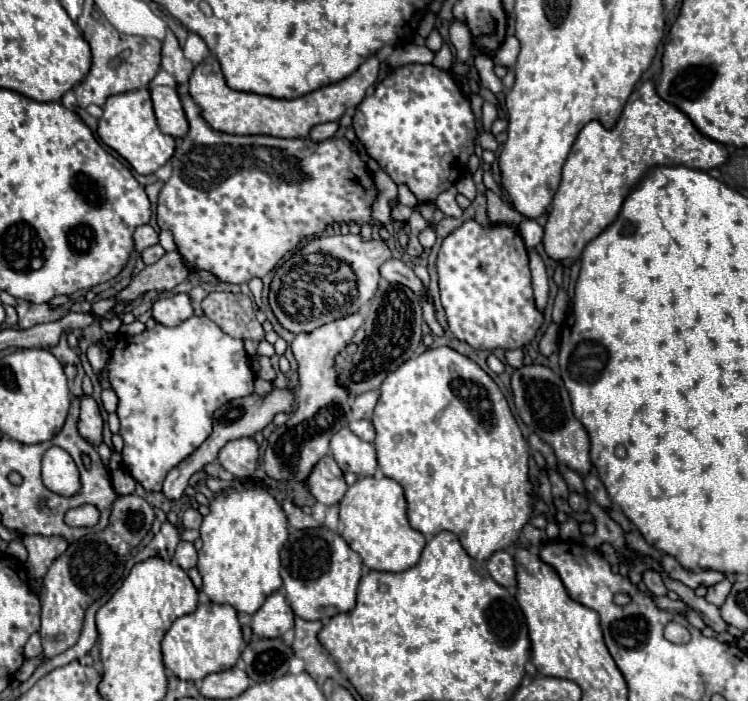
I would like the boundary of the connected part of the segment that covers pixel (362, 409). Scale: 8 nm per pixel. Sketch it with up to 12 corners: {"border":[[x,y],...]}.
{"border":[[378,390],[364,392],[352,402],[354,418],[370,418]]}

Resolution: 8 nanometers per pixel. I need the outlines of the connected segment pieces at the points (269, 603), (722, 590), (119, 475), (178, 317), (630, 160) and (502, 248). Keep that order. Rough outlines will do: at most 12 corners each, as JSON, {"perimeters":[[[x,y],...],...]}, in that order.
{"perimeters":[[[280,592],[252,616],[258,638],[294,628],[294,612]],[[730,580],[708,588],[706,600],[714,606],[726,600],[730,588]],[[114,470],[116,494],[132,494],[136,480],[126,470]],[[188,294],[160,298],[152,306],[152,318],[174,328],[192,316]],[[654,82],[612,130],[590,122],[562,168],[546,254],[578,264],[652,168],[706,172],[726,148]],[[464,222],[438,252],[452,334],[522,348],[544,316],[518,230]]]}

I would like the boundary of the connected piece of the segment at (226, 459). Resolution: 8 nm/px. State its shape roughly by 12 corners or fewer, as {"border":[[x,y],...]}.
{"border":[[254,438],[232,440],[218,460],[230,474],[248,478],[258,468]]}

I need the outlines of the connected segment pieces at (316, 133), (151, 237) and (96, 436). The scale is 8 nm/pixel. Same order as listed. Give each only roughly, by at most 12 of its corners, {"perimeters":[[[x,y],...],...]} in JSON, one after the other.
{"perimeters":[[[324,122],[312,128],[308,138],[322,142],[332,138],[338,122]],[[144,224],[134,230],[136,250],[154,246],[158,234]],[[92,396],[80,402],[80,434],[102,442],[102,416]]]}

